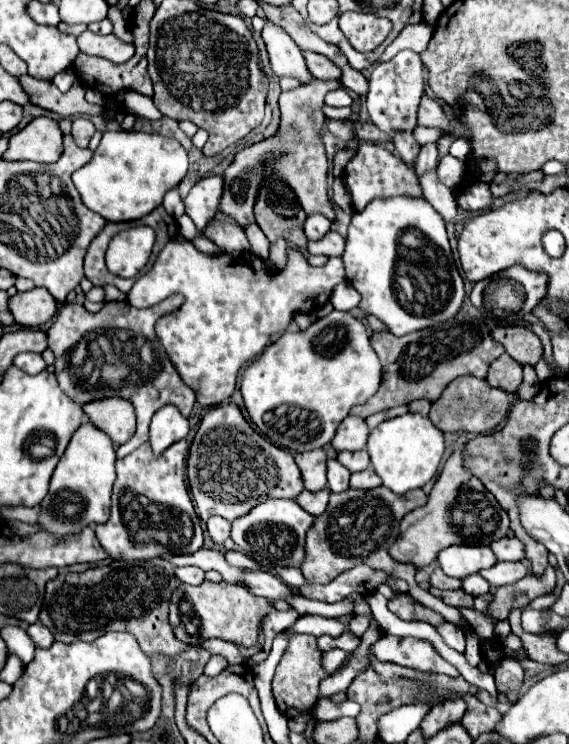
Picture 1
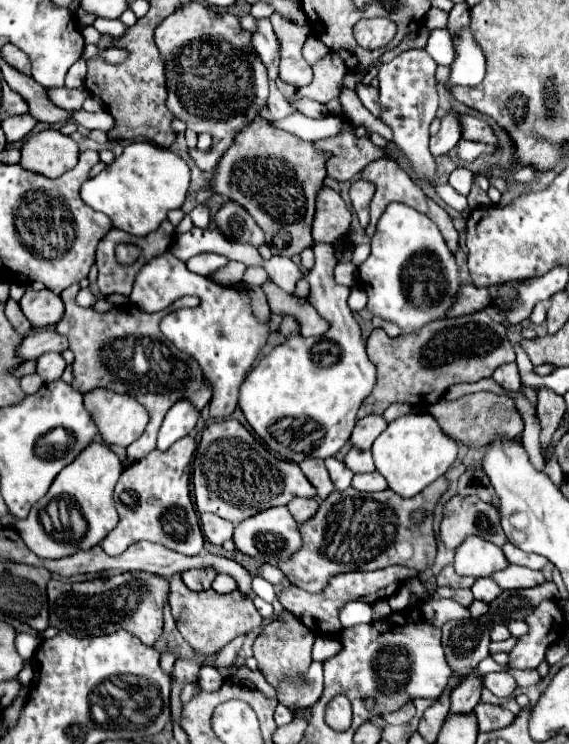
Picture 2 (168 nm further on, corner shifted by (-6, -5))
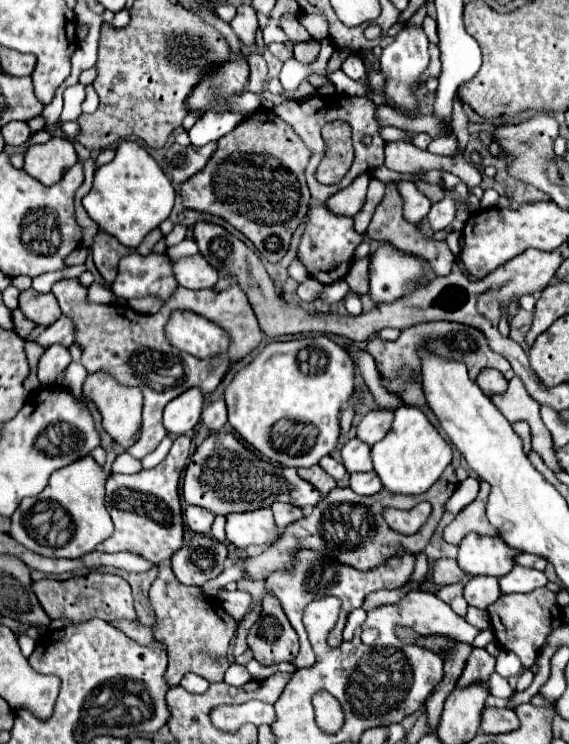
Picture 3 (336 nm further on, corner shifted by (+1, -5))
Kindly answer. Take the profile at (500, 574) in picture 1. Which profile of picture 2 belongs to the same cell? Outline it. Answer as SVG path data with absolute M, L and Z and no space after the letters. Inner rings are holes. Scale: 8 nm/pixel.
M508 565L506 569L492 573L492 579L498 583L500 589L526 589L544 583L542 571L532 571L518 565Z

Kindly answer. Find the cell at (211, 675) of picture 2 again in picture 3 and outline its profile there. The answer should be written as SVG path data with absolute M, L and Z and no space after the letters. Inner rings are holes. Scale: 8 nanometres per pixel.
M185 673L179 685L181 685L183 689L187 689L189 693L205 693L205 691L209 689L209 683L207 683L203 677L195 675L195 673Z

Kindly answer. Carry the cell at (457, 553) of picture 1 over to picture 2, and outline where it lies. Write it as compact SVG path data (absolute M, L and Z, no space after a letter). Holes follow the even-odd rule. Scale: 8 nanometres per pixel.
M468 537L456 549L454 569L458 575L488 577L494 571L500 571L506 567L508 567L508 561L506 561L502 549L480 537Z

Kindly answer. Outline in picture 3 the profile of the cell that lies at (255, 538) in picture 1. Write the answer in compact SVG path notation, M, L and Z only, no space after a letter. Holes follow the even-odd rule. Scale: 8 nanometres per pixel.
M271 509L227 515L227 541L235 547L271 545L277 539L277 527Z

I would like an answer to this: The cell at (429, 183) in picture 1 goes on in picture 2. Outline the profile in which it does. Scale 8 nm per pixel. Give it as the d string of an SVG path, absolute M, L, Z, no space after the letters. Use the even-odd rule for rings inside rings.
M410 49L400 53L390 63L384 63L378 73L380 81L380 119L392 129L392 143L404 153L410 163L410 169L418 177L420 183L432 185L436 177L436 161L428 151L430 141L430 123L436 117L438 109L438 93L436 93L436 61L424 49Z

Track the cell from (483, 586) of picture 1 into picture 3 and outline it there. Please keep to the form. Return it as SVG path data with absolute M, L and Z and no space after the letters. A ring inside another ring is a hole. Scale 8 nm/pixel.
M473 577L465 585L465 599L469 605L477 609L487 609L501 597L497 577Z

